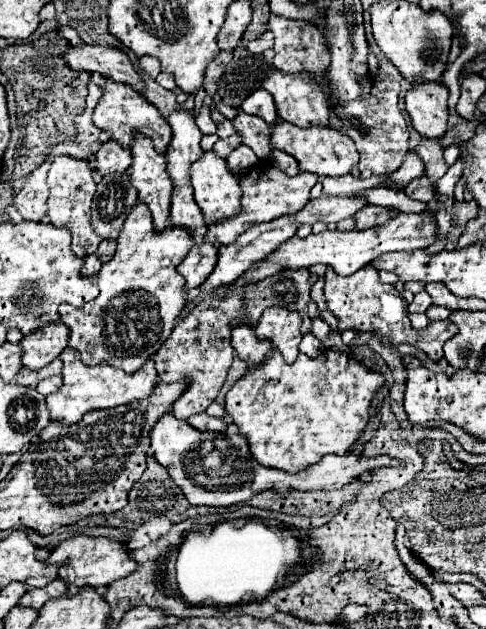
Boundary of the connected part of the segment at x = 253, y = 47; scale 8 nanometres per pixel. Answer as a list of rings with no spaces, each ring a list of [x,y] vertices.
[[[266,31],[262,37],[258,37],[258,39],[248,43],[248,51],[250,53],[262,53],[262,51],[270,49],[272,45],[274,45],[274,35],[270,31]]]

